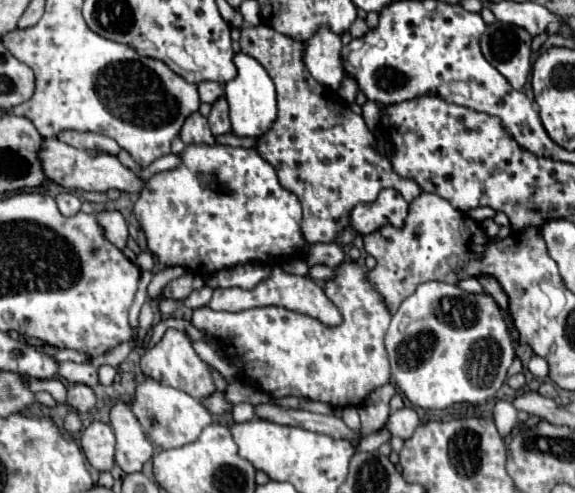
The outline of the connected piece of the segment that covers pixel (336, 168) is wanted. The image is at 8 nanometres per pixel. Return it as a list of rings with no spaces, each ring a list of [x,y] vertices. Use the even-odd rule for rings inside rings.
[[[267,25],[257,27],[243,27],[241,39],[239,39],[241,51],[255,57],[267,71],[267,75],[275,83],[277,91],[277,119],[271,125],[271,129],[259,137],[257,151],[259,155],[273,165],[277,171],[279,183],[297,195],[301,207],[303,207],[303,221],[301,221],[301,233],[307,243],[333,243],[339,231],[343,231],[349,225],[349,213],[351,209],[361,201],[375,201],[379,191],[393,187],[397,189],[407,201],[413,201],[421,189],[413,181],[405,181],[393,173],[389,159],[379,155],[371,143],[373,133],[365,127],[363,117],[355,115],[349,105],[341,105],[339,99],[333,97],[329,89],[319,85],[311,73],[303,65],[303,43],[295,41],[291,37],[285,37],[277,33],[275,29]]]

